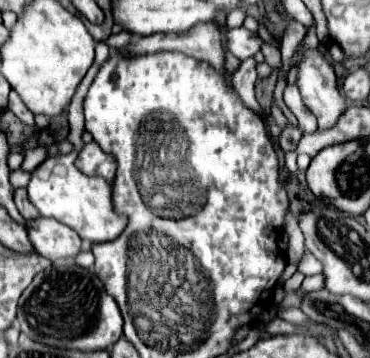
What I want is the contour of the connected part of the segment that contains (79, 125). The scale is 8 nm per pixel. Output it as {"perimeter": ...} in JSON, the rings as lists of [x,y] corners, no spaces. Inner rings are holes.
{"perimeter":[[[101,41],[96,44],[94,63],[80,82],[67,108],[70,125],[67,139],[74,145],[74,150],[70,154],[66,154],[66,156],[50,156],[50,158],[46,158],[32,172],[32,178],[30,178],[28,186],[26,186],[30,202],[38,208],[40,216],[54,218],[54,220],[70,226],[72,230],[78,232],[80,238],[90,240],[90,242],[110,242],[110,240],[118,238],[122,234],[122,230],[126,228],[126,224],[128,224],[126,216],[122,216],[122,214],[118,214],[114,210],[114,204],[112,204],[112,184],[106,184],[106,180],[102,180],[98,176],[86,176],[86,174],[82,174],[74,166],[74,160],[78,156],[78,151],[84,146],[82,140],[82,134],[85,131],[83,100],[98,72],[100,64],[103,64],[108,59],[109,52],[109,47],[105,42]]]}

